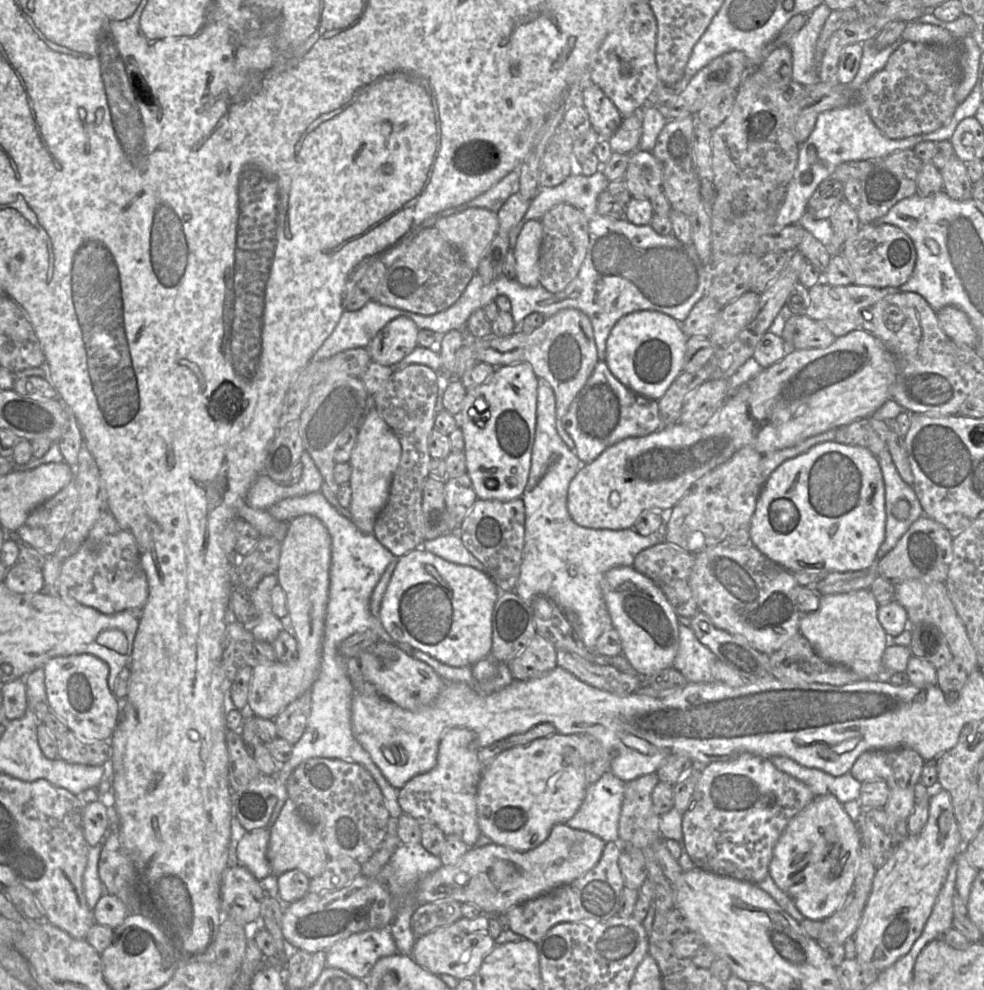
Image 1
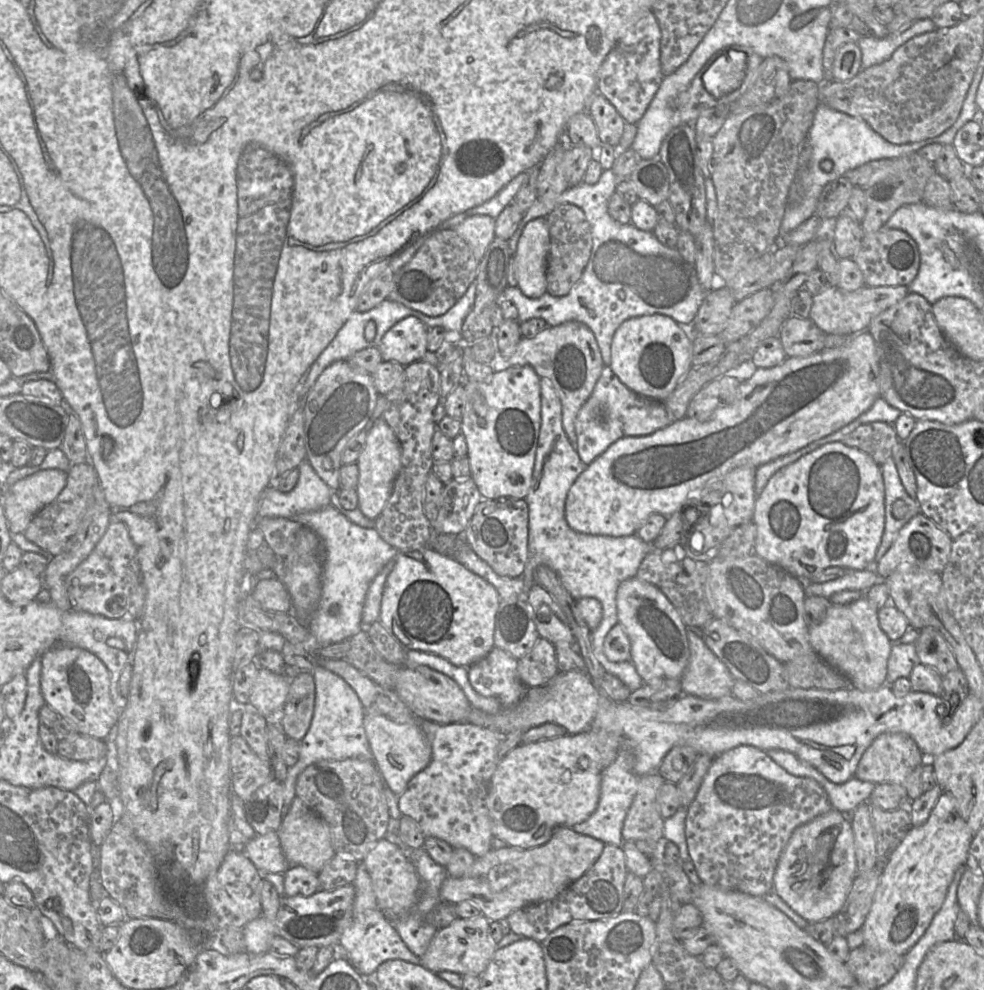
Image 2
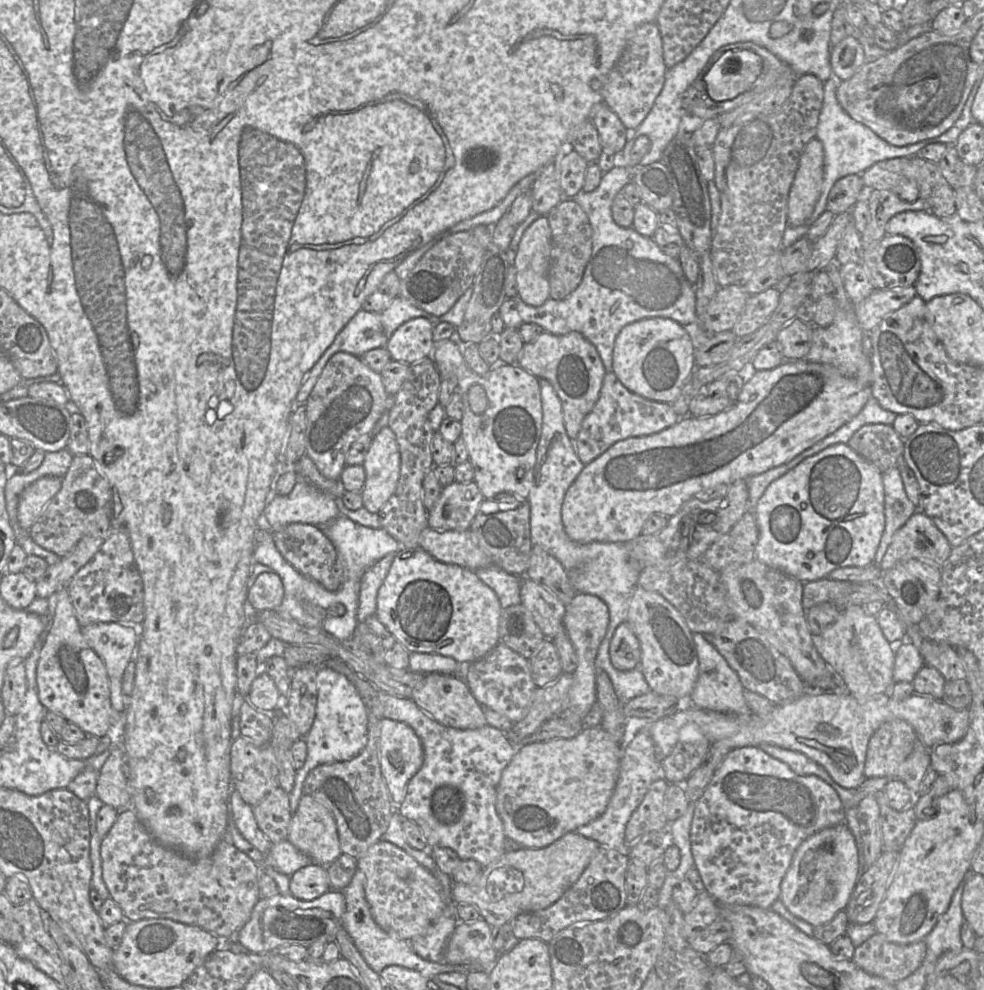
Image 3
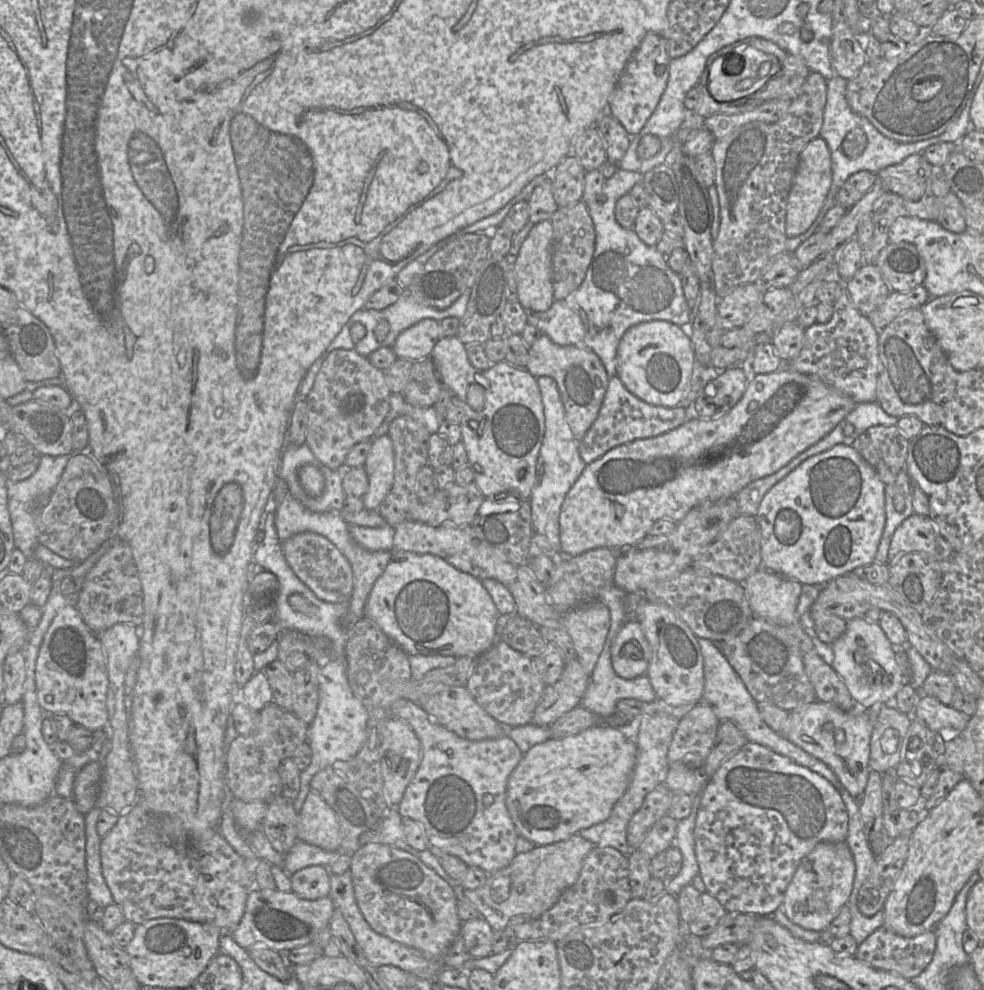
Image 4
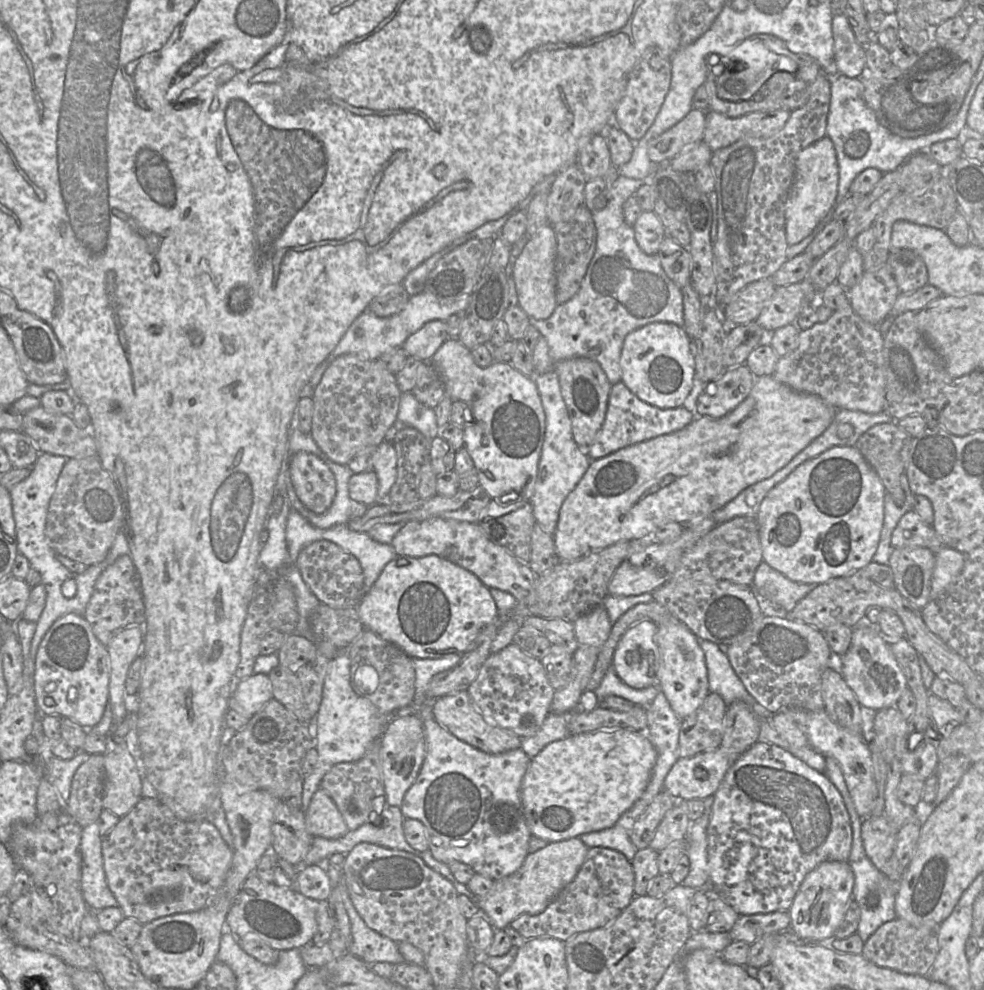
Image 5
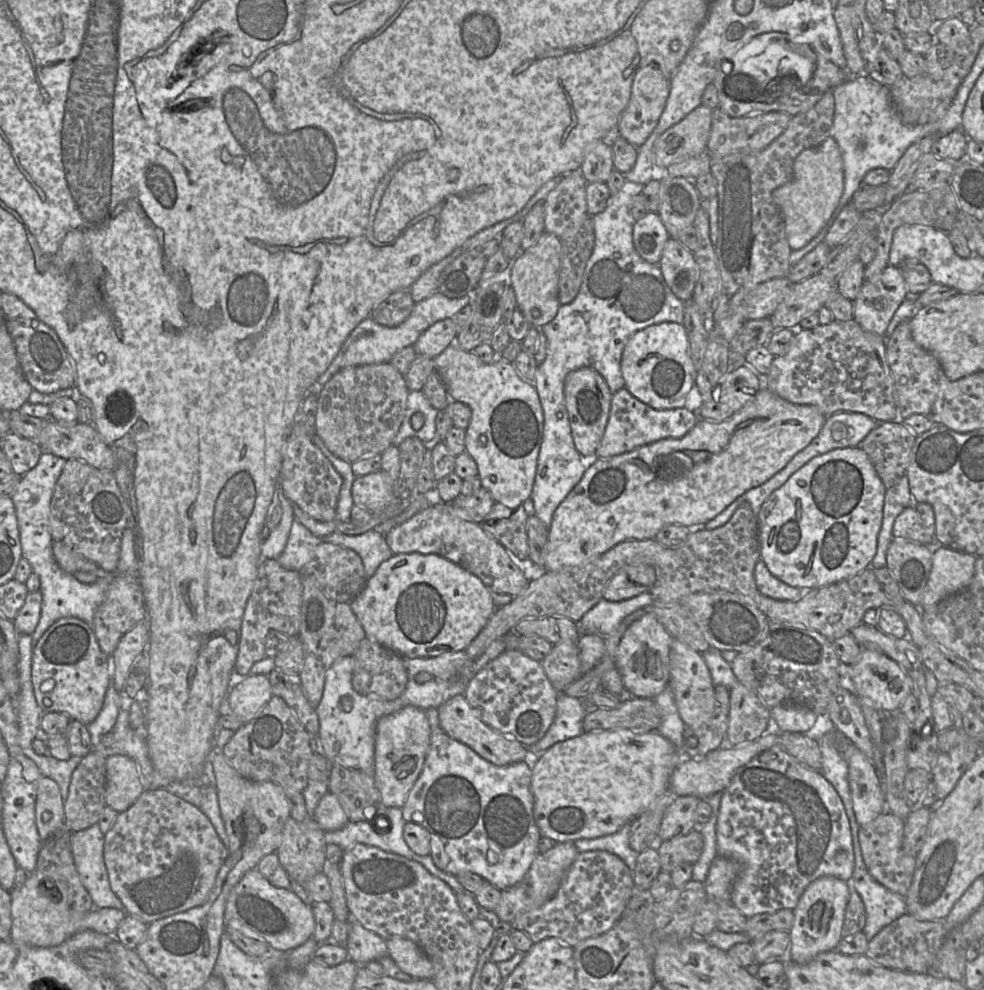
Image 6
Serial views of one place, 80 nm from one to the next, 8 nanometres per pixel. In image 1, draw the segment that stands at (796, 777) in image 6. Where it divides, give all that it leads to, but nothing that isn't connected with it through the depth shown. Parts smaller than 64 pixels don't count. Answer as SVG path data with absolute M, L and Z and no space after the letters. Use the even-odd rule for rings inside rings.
M748 752L728 761L712 762L702 768L682 819L686 852L695 866L702 870L758 884L769 875L773 849L784 829L815 795L804 783L778 770L769 758Z

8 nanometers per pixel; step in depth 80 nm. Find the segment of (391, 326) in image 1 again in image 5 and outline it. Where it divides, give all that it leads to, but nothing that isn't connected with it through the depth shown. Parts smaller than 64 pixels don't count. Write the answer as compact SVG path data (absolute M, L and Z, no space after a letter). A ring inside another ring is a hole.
M433 320L411 334L402 344L408 354L421 361L430 361L435 352L449 338L444 320Z

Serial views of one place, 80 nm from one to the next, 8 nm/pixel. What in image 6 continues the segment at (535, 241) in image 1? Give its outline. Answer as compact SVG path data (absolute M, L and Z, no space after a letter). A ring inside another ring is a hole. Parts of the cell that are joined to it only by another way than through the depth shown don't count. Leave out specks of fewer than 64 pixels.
M543 232L537 243L521 251L511 262L509 285L513 287L517 309L530 326L540 329L552 321L561 305L559 302L559 272L561 265L561 243L554 234Z

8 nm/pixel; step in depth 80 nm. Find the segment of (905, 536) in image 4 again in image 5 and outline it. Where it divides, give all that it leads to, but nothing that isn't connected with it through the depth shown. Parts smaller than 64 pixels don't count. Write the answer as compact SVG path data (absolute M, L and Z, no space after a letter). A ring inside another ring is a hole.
M910 510L901 517L893 530L891 546L893 549L924 547L935 554L943 547L943 543L933 526L923 522L914 510Z

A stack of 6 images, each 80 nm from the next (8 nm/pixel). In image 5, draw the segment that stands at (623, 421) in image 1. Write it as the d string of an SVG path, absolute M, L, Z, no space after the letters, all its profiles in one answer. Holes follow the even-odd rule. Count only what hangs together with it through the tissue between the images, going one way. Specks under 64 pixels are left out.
M620 381L611 386L604 422L585 451L591 460L596 460L633 444L678 431L694 419L695 416L684 406L660 409L642 401Z

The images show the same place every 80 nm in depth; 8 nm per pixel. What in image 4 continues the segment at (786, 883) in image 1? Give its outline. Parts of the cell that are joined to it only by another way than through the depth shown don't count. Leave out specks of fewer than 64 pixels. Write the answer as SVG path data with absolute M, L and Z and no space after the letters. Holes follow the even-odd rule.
M846 842L818 844L802 859L785 891L783 908L787 918L804 929L821 932L832 922L840 909L847 905L854 877L854 859Z

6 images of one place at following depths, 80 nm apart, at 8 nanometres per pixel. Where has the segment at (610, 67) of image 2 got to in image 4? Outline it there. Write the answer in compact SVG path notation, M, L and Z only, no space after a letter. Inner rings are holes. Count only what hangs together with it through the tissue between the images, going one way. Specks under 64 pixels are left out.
M648 32L627 61L609 98L608 112L616 118L630 136L637 135L644 127L666 88L670 57L666 40Z

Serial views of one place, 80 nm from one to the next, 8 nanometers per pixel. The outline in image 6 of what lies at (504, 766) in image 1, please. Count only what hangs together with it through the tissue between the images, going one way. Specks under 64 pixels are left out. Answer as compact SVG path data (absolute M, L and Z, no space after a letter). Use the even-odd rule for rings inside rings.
M594 730L558 742L539 756L532 769L531 790L536 824L542 836L557 842L615 833L669 792L671 774L683 758L682 752L658 731Z

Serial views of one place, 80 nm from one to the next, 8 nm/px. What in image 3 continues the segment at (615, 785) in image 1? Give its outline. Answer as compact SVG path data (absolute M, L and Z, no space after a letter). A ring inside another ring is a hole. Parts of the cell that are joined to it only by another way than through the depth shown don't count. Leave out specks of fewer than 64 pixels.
M649 724L643 726L632 742L622 745L619 774L614 792L604 813L593 821L578 827L574 832L591 838L600 846L616 849L629 856L629 846L625 839L627 823L642 802L650 785L662 777L662 761L656 757L655 745L649 732Z

